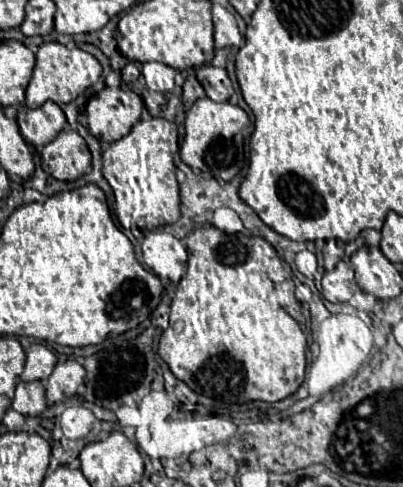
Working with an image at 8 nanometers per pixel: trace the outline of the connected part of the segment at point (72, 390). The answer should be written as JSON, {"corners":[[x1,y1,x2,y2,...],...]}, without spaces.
{"corners":[[75,360,59,362,47,380,47,400,55,404,75,396,83,380,85,380,85,368,81,368,79,362]]}

